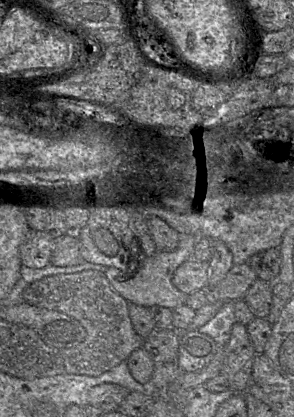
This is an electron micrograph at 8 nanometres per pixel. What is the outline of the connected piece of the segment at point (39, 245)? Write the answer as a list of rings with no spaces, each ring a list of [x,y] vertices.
[[[32,231],[20,246],[19,255],[22,266],[44,268],[50,263],[53,252],[53,238],[45,231]]]

